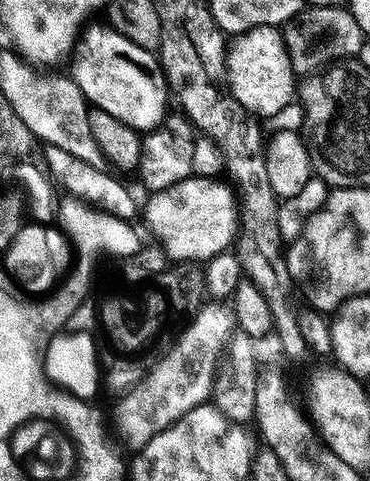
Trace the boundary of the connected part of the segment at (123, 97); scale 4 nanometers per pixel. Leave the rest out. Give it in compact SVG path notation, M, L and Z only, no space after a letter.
M108 25L93 26L86 26L79 36L75 58L72 60L74 63L71 78L78 83L79 89L96 110L111 113L111 117L119 117L123 125L131 125L138 133L153 130L165 120L167 114L165 106L171 103L171 92L165 75L161 72L158 56L147 49L139 49L139 45L127 41L127 37L123 37Z

